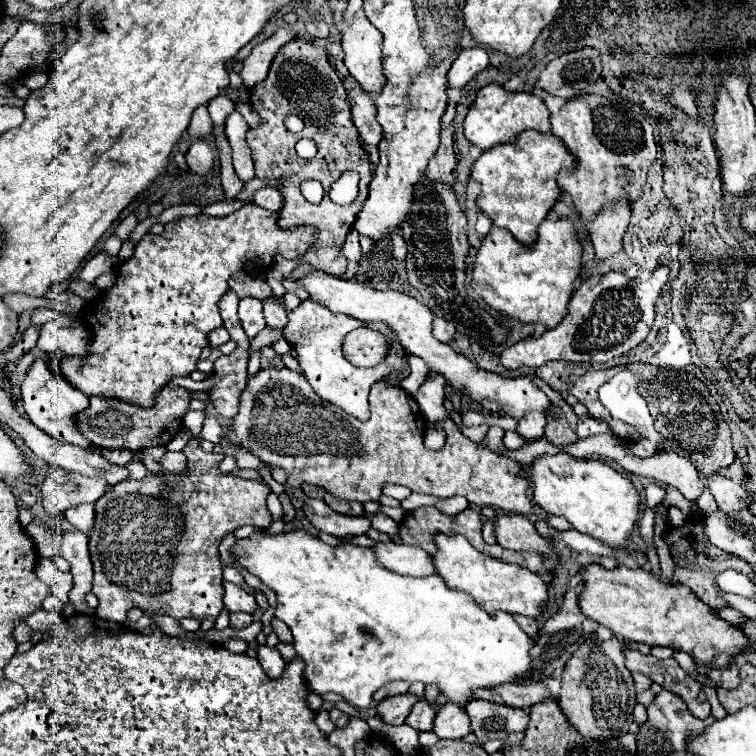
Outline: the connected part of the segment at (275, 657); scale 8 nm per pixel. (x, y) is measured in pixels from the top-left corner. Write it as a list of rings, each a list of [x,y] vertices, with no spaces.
[[[262,645],[262,647],[258,649],[258,661],[260,661],[260,665],[264,667],[266,675],[272,677],[272,679],[280,677],[280,675],[284,673],[284,669],[286,669],[286,661],[284,661],[282,655],[278,653],[278,649],[270,649],[270,647],[266,647],[266,645]]]

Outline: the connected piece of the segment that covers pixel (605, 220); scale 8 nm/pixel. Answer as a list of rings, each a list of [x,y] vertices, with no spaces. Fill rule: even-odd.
[[[622,201],[618,205],[612,205],[612,209],[602,209],[602,213],[598,213],[592,225],[588,227],[596,259],[604,261],[622,249],[622,237],[630,223],[628,205],[628,201]]]

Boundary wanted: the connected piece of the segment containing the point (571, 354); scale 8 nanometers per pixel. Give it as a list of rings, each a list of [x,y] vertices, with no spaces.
[[[658,267],[652,277],[642,281],[636,289],[622,273],[616,271],[610,271],[600,277],[590,277],[574,293],[568,305],[568,315],[558,327],[548,329],[538,339],[528,337],[504,349],[500,353],[500,363],[506,369],[542,367],[544,363],[554,359],[566,359],[576,363],[606,363],[612,357],[628,353],[650,333],[650,325],[656,313],[654,303],[660,297],[662,287],[668,283],[668,273],[668,267]]]

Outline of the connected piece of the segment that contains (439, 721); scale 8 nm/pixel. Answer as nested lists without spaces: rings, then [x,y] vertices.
[[[446,703],[438,709],[432,729],[440,739],[462,739],[470,733],[468,715],[454,703]]]

